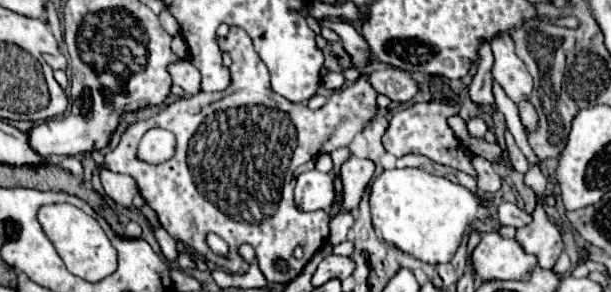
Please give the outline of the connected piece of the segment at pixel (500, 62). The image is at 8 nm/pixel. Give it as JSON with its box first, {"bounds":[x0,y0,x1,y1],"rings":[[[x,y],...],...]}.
{"bounds":[491,31,537,131],"rings":[[[507,31],[497,33],[491,41],[491,49],[495,55],[493,79],[517,103],[525,129],[529,129],[529,131],[535,129],[537,127],[537,113],[529,105],[529,95],[533,91],[533,77],[529,75],[527,65],[515,55],[511,35]]]}

